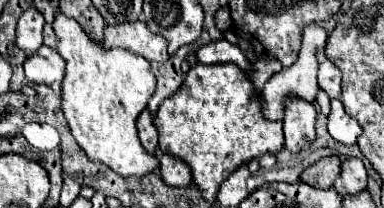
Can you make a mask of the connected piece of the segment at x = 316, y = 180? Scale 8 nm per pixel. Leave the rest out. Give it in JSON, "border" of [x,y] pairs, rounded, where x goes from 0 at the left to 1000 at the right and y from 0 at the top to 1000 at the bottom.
{"border":[[[846,755],[846,764],[831,764],[826,784],[815,784],[810,803],[799,803],[789,832],[784,832],[784,870],[789,880],[805,880],[805,889],[826,889],[836,909],[852,909],[852,899],[867,899],[872,861],[883,851],[888,832],[888,774],[883,755]]]}

